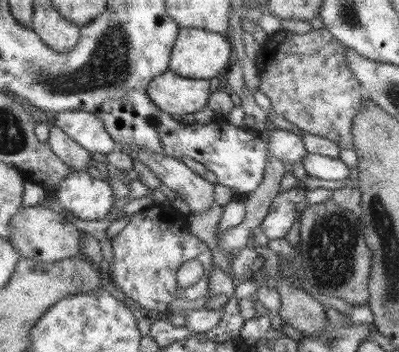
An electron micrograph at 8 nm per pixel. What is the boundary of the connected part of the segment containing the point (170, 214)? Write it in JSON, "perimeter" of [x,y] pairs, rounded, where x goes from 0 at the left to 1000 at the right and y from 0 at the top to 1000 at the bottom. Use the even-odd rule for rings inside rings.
{"perimeter":[[[386,577],[351,605],[331,608],[321,636],[278,685],[286,739],[276,747],[273,781],[288,804],[288,815],[301,832],[341,855],[358,875],[396,881],[396,892],[411,903],[431,895],[424,878],[439,849],[484,855],[484,849],[504,849],[504,844],[524,838],[526,781],[534,781],[534,770],[539,770],[534,719],[506,679],[479,662],[471,614],[471,608],[439,597],[431,585],[419,588],[419,582]],[[481,736],[499,736],[514,756],[516,776],[489,810],[456,818],[449,810],[444,776],[459,747]]]}

